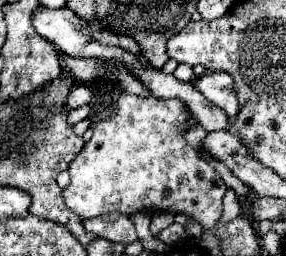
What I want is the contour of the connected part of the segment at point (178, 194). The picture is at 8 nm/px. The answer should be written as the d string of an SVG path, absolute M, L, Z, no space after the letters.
M124 90L112 94L112 116L92 124L94 136L84 144L82 152L70 162L70 184L64 188L64 202L82 218L94 218L108 212L134 214L142 210L174 210L178 214L194 216L204 230L216 228L222 214L222 198L226 184L218 172L184 142L182 132L188 130L188 110L176 98L158 100L154 96L136 96Z

